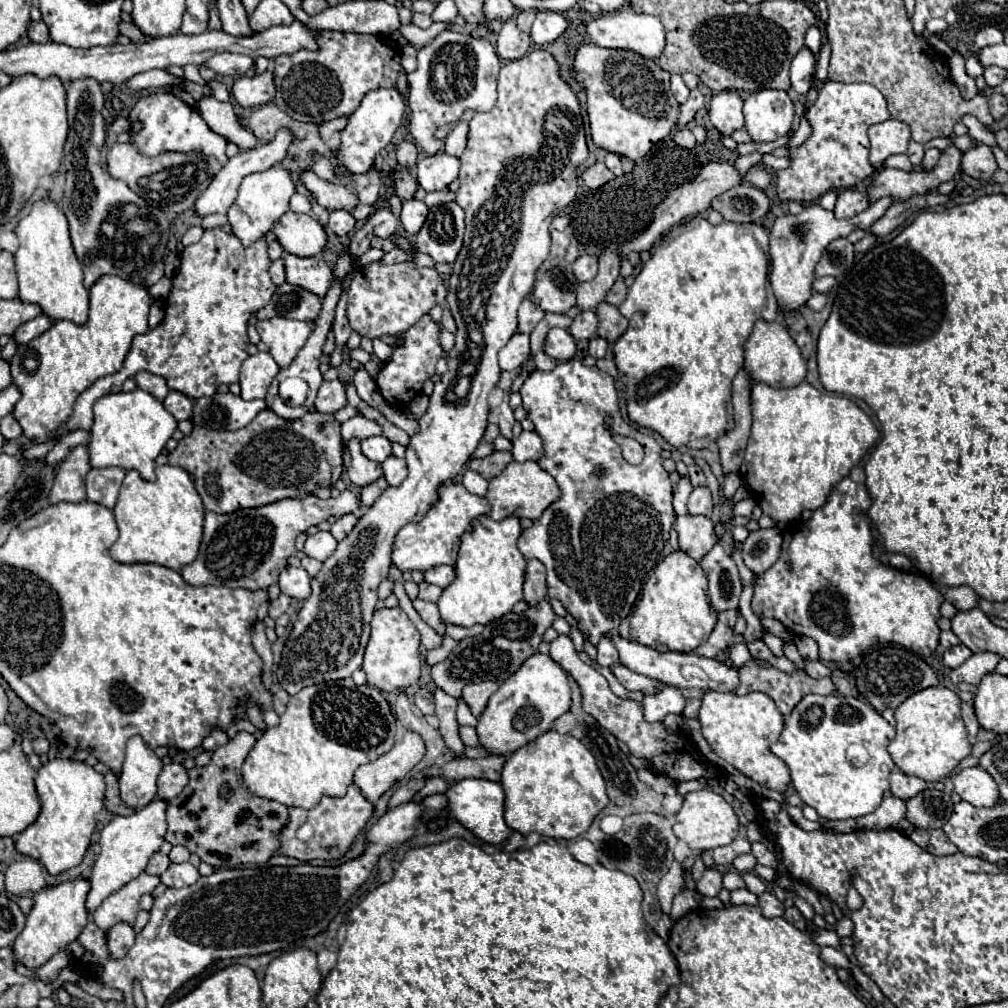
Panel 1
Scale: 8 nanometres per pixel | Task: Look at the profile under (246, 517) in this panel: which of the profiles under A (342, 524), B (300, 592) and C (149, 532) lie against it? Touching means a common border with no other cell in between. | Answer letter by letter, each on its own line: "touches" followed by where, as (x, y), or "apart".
A: touches (347, 513)
B: touches (279, 572)
C: touches (199, 544)

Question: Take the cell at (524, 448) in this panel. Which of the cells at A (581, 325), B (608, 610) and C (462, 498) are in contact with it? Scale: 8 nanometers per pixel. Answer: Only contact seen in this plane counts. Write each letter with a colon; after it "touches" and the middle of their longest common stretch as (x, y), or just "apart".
A: apart
B: touches (542, 444)
C: apart

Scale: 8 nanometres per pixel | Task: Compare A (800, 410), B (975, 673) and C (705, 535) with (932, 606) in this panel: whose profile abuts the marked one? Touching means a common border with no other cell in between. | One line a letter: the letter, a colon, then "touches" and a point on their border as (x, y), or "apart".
A: touches (830, 491)
B: apart
C: apart

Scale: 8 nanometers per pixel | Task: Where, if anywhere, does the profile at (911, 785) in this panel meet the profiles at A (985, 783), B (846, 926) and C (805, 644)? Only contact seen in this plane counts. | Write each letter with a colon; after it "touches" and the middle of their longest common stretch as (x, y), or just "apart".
A: apart
B: apart
C: apart

